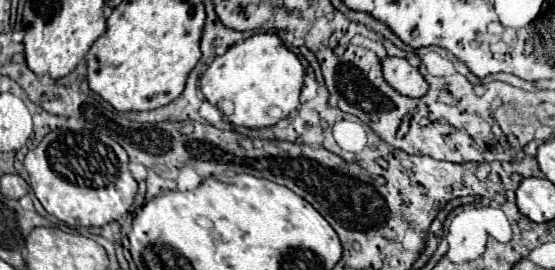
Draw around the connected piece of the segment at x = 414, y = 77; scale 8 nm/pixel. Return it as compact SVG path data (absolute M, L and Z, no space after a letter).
M386 56L386 58L380 58L380 64L382 64L384 80L400 94L416 98L416 96L424 96L424 92L428 92L428 82L418 72L418 68L410 66L410 62L406 58Z

